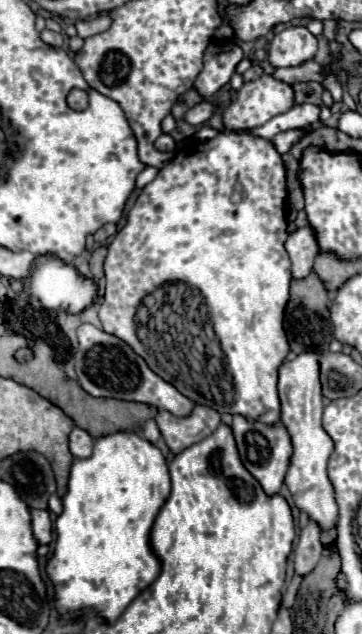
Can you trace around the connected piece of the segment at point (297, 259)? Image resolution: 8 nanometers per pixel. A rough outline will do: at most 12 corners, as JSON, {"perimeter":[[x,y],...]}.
{"perimeter":[[314,228],[286,240],[292,278],[306,278],[320,254]]}

